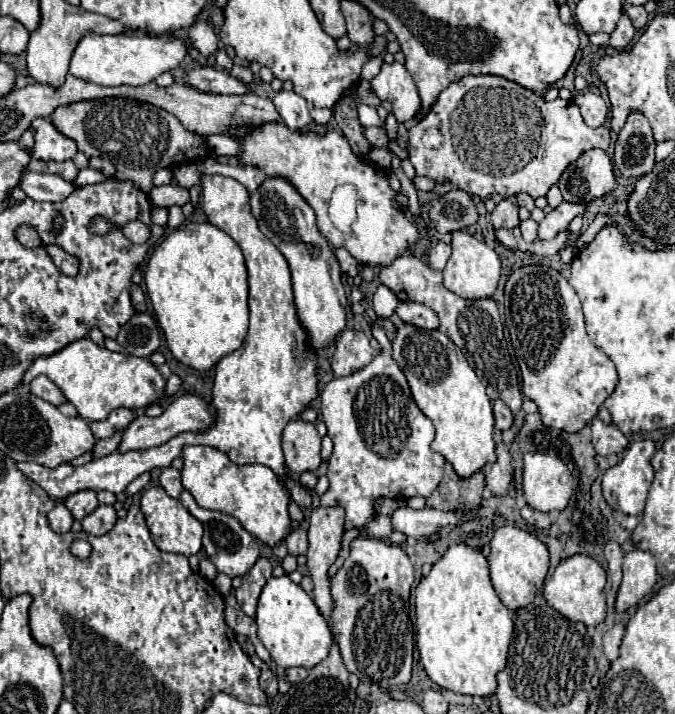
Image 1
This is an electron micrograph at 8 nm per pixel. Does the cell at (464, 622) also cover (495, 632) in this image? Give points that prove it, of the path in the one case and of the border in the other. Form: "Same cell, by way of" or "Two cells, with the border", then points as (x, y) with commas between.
Same cell, by way of (475, 618)

